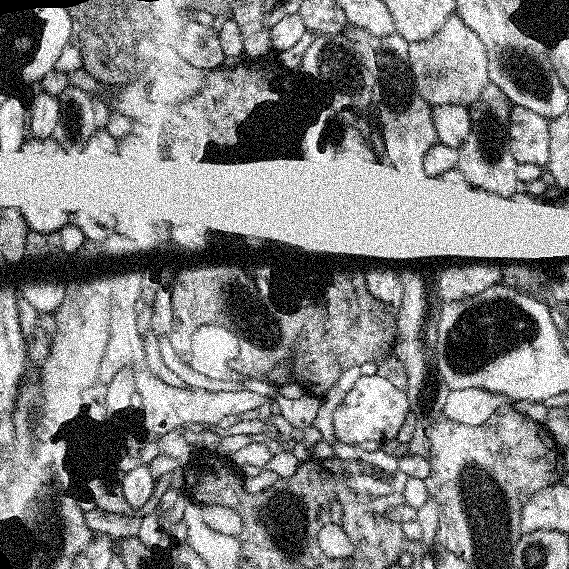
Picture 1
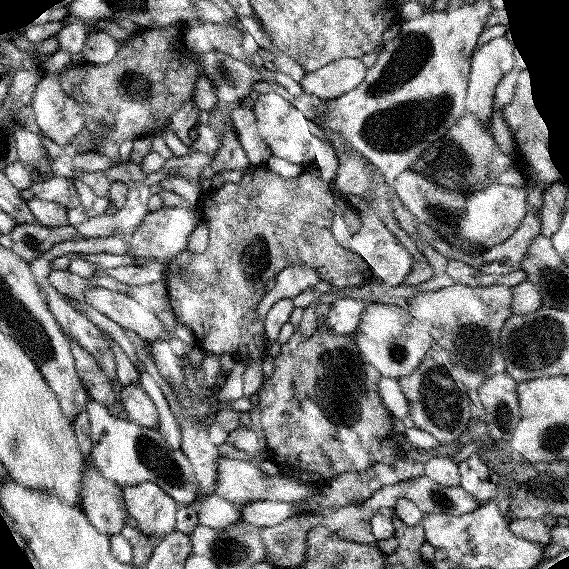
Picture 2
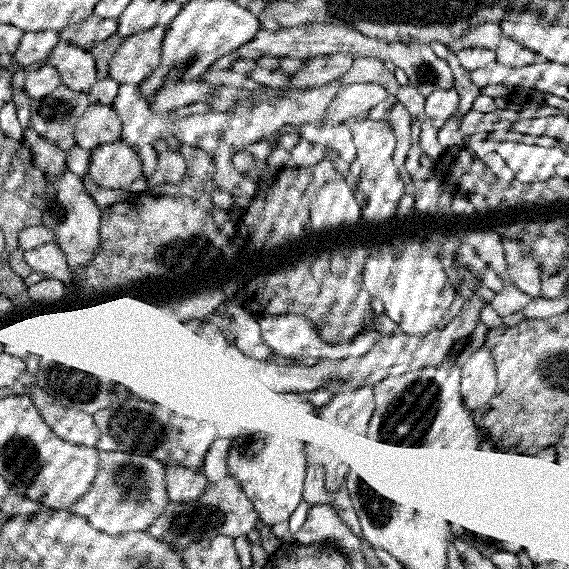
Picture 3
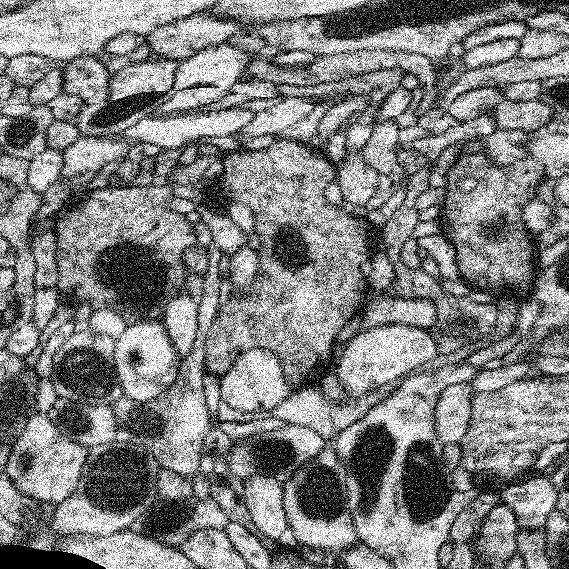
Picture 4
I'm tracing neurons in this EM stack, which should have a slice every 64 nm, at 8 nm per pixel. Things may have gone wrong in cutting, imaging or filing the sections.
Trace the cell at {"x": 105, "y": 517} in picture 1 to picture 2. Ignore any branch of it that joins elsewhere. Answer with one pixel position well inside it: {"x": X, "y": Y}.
{"x": 58, "y": 189}

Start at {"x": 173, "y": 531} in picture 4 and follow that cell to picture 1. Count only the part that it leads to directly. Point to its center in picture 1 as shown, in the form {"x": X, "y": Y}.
{"x": 487, "y": 160}

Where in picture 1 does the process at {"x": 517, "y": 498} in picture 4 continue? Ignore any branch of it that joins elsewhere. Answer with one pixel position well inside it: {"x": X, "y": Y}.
{"x": 558, "y": 503}

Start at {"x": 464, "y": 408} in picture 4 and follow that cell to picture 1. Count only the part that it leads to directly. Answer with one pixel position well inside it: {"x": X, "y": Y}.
{"x": 469, "y": 406}

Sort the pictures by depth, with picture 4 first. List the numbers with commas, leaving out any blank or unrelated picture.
4, 2, 3, 1

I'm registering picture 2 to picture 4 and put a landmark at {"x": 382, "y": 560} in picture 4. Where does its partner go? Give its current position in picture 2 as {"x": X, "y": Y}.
{"x": 472, "y": 64}

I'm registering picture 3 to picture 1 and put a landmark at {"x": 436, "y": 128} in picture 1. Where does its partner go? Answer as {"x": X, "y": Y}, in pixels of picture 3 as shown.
{"x": 187, "y": 464}

